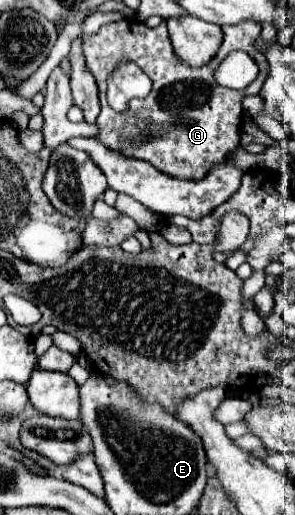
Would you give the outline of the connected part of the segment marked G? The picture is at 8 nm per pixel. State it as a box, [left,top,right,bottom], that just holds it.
[82,20,268,180]

